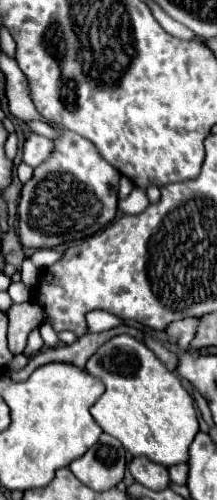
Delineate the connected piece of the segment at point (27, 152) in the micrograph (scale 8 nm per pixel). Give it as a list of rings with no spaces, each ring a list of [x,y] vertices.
[[[33,133],[23,145],[23,161],[29,167],[41,165],[43,161],[49,159],[51,153],[53,153],[53,141],[47,139],[47,137],[41,137],[37,133]]]

